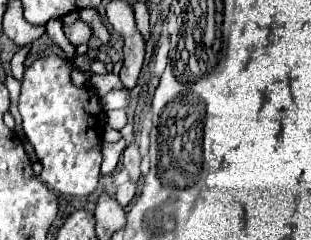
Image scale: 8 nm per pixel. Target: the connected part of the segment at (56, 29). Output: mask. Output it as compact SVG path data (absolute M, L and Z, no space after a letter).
M51 18L51 20L45 24L45 28L47 28L47 34L51 36L51 40L53 40L57 46L61 46L69 58L73 58L75 46L67 40L67 36L65 36L65 32L63 32L61 20L59 20L59 18Z

